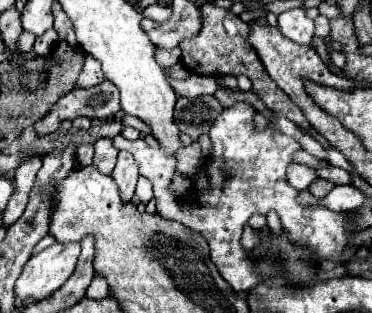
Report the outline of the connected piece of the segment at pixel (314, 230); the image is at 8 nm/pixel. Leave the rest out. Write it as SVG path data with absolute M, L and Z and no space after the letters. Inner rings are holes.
M236 103L224 109L210 127L212 155L204 165L210 189L198 191L192 203L180 203L172 193L168 193L168 183L176 173L176 159L166 157L160 149L150 149L144 139L128 141L122 135L114 137L114 147L118 151L130 151L138 163L140 175L154 185L156 213L162 219L178 221L184 227L198 231L210 245L210 257L214 249L214 265L230 287L240 291L250 291L258 285L254 273L254 261L246 259L244 247L240 243L242 227L254 213L276 211L280 215L282 227L290 233L290 239L300 247L308 247L320 257L338 257L346 243L352 239L344 229L348 225L348 213L334 213L326 207L302 207L296 203L298 191L286 181L286 167L292 163L290 157L302 149L300 143L282 131L270 127L266 131L254 131L254 107L248 103ZM200 201L200 207L198 207Z

